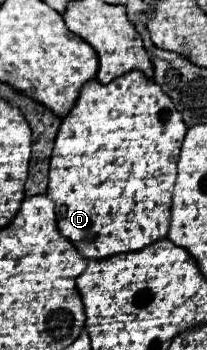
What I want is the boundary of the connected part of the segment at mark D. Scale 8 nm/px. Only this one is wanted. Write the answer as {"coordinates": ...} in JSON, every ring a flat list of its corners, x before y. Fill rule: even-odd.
{"coordinates":[[130,71,130,73,114,79,108,85,100,85,96,79,92,79,84,85,74,109,62,119,58,137,54,141,54,151,52,151,52,159,50,159,50,181,48,181,48,195,58,209,58,231,68,241,72,241,72,245,78,249,78,253,82,253,82,257,106,259,106,257,112,257,118,253,140,251,168,235,172,189,174,189,174,181,176,181,176,173,178,173,178,153,180,153,186,131,188,131,188,127,184,125,182,115,174,109,174,103,170,101,170,97,166,97,166,93,162,93,162,89,158,89,158,85,154,85,154,81,146,79,144,73,140,73,140,71]]}

